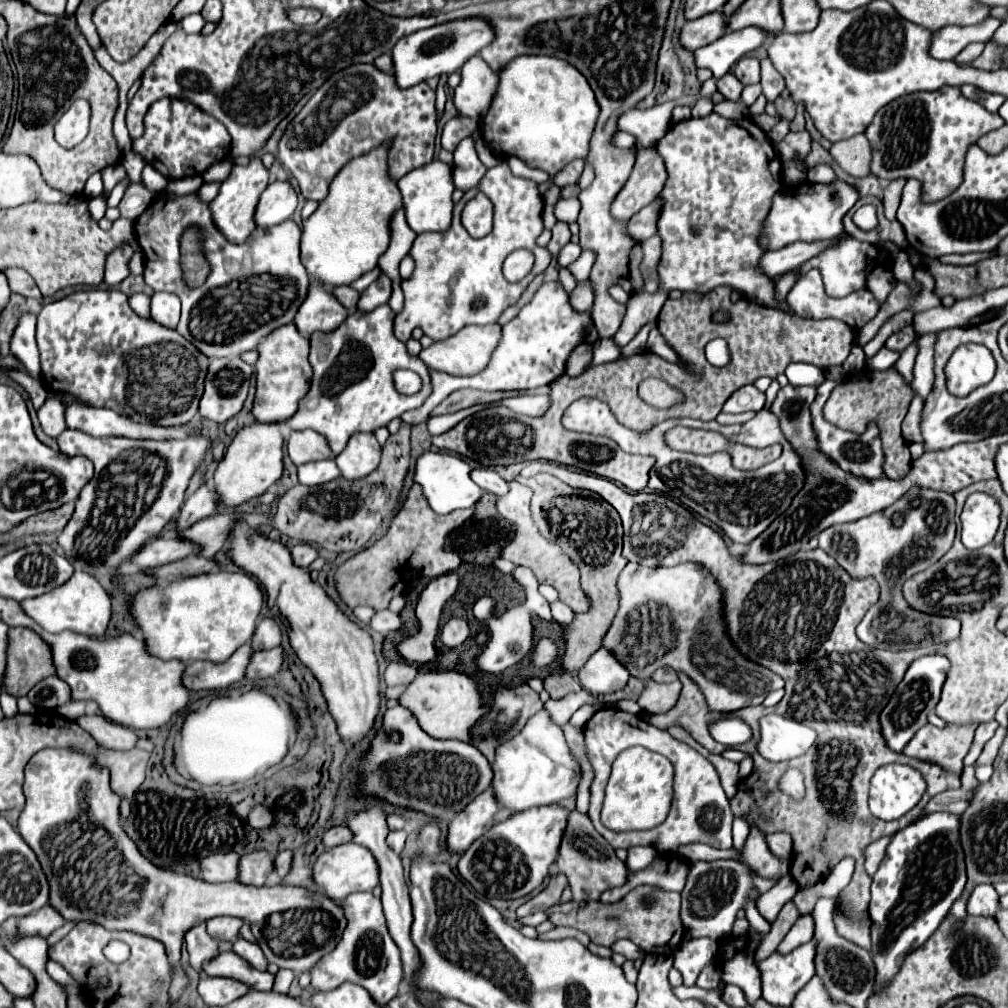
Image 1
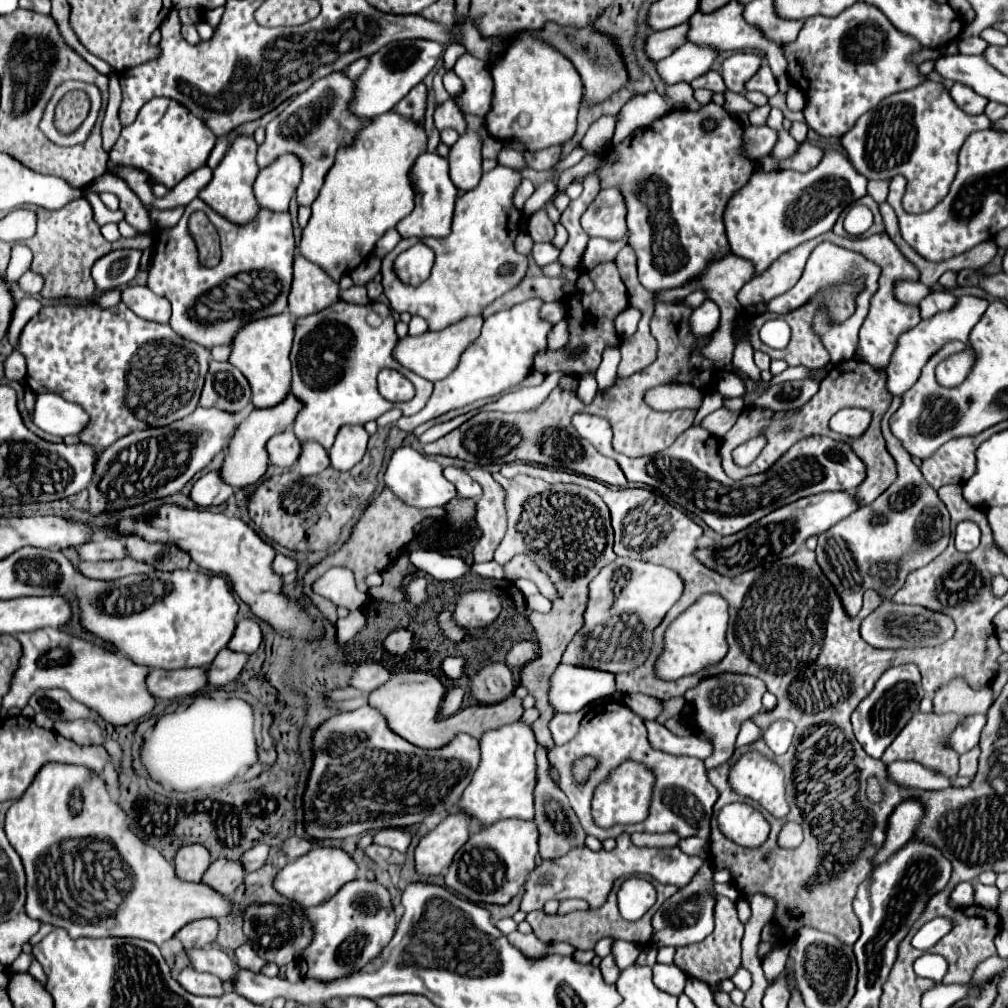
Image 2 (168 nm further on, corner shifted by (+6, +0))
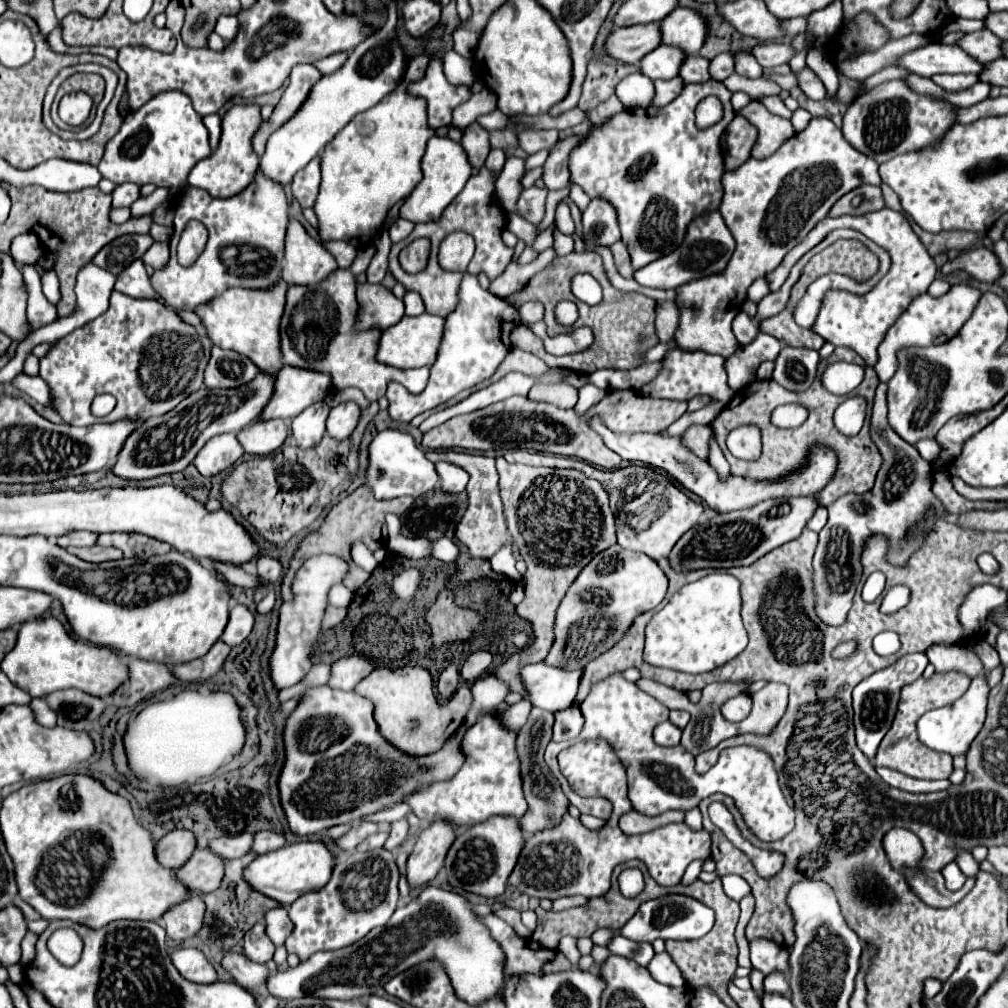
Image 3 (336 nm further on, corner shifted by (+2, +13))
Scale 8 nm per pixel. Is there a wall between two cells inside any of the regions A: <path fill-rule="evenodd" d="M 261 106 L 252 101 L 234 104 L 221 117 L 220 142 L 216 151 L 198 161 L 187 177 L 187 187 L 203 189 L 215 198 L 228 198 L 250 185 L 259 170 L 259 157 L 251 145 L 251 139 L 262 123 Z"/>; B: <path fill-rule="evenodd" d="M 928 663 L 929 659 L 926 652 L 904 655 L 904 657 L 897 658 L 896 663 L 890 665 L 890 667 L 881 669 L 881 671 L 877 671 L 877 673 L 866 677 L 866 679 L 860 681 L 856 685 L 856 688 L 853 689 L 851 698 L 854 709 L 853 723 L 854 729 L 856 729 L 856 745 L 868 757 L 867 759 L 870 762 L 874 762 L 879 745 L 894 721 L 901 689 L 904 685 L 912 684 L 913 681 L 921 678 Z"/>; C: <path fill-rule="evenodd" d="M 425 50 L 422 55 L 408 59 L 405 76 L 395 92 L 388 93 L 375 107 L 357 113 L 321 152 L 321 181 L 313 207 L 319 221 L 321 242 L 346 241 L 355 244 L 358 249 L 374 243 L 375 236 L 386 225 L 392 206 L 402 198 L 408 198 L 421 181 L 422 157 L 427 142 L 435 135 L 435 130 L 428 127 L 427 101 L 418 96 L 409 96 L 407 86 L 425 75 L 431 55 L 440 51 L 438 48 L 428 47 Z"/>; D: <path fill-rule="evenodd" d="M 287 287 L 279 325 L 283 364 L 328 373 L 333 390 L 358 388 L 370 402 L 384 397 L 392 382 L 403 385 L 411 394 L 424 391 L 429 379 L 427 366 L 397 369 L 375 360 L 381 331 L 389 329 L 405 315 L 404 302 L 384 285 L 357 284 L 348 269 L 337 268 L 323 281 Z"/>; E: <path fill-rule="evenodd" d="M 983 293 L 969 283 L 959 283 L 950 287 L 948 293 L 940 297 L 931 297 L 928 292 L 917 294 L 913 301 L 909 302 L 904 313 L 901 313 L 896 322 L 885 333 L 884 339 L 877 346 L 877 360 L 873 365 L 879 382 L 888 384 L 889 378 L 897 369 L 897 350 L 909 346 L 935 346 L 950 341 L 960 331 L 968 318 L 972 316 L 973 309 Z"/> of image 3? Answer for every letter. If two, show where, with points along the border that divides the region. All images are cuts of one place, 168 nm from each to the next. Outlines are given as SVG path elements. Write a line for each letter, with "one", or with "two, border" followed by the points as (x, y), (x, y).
A: one
B: one
C: one
D: two, border (357, 284), (355, 288), (357, 309), (354, 327), (358, 330), (377, 328), (380, 331)
E: one

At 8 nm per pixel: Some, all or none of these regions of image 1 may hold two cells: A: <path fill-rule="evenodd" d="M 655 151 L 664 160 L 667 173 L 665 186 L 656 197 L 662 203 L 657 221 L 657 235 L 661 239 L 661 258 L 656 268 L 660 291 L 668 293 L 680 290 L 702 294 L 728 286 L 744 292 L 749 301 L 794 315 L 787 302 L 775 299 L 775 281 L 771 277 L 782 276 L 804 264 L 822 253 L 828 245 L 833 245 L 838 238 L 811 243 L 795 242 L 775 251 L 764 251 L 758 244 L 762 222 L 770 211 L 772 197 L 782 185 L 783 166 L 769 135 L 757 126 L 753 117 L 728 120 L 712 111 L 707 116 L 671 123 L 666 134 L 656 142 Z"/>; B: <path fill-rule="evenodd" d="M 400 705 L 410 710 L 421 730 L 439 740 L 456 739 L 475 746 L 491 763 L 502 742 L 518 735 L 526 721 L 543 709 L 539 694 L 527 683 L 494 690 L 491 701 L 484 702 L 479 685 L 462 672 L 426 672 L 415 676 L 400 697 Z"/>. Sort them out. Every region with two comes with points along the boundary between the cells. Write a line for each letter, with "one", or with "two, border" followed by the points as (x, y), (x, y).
A: two, border (765, 251), (759, 257), (758, 268), (770, 277)
B: one

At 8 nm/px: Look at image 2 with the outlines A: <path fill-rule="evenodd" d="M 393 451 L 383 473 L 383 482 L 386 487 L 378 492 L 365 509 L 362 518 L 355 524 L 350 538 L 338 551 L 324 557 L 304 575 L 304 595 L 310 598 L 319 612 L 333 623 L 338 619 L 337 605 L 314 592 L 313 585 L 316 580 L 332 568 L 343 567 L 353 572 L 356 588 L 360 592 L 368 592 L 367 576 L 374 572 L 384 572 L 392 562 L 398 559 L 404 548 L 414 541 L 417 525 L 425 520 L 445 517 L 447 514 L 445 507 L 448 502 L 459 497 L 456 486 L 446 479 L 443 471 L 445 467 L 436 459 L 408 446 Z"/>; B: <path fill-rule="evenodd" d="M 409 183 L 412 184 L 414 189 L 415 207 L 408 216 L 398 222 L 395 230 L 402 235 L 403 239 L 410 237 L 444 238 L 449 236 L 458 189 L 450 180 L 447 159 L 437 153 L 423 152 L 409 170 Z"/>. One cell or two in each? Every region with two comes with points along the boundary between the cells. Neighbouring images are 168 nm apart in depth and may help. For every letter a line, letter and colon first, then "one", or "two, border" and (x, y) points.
A: two, border (386, 487), (389, 487), (409, 505), (422, 508), (444, 508)
B: one

